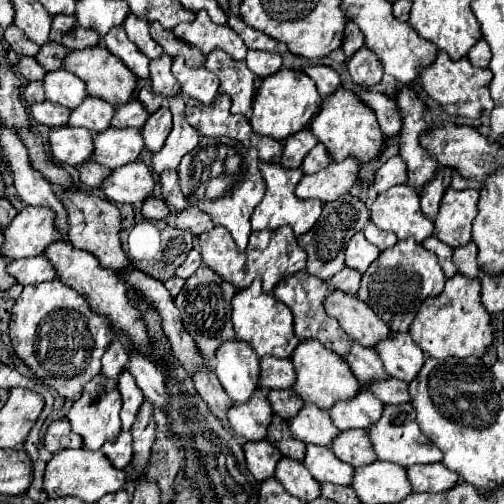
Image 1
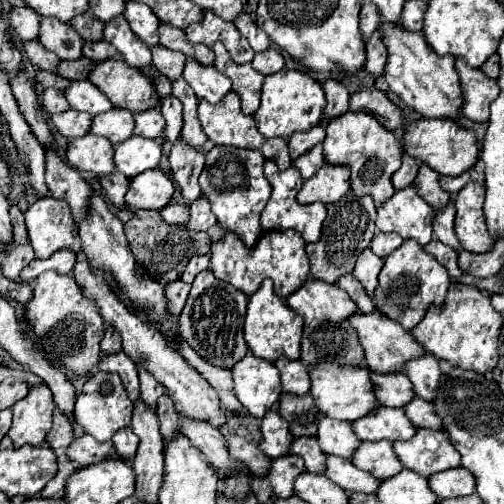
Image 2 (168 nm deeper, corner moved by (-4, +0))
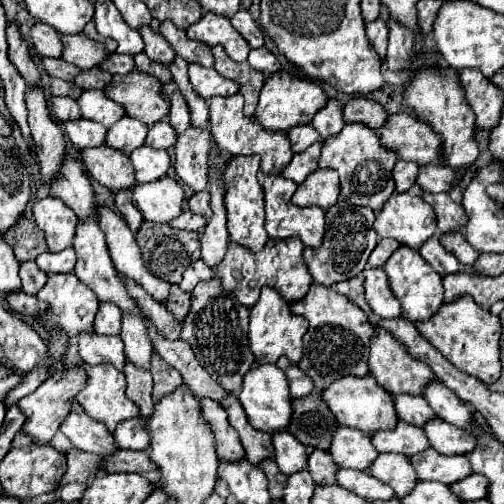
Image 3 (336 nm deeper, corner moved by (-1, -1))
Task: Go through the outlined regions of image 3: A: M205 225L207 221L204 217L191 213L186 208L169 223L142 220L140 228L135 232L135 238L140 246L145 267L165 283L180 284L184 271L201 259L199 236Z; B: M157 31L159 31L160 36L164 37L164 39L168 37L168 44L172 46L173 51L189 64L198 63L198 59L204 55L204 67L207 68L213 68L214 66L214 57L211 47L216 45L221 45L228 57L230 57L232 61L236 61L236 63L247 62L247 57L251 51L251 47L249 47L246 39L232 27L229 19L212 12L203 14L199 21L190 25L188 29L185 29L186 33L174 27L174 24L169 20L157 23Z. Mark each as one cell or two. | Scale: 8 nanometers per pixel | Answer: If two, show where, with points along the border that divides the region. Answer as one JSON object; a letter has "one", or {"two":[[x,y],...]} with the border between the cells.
{"A":{"two":[[169,223],[176,228],[197,231],[199,233]]},"B":{"two":[[186,33],[189,38],[204,42],[210,47]]}}

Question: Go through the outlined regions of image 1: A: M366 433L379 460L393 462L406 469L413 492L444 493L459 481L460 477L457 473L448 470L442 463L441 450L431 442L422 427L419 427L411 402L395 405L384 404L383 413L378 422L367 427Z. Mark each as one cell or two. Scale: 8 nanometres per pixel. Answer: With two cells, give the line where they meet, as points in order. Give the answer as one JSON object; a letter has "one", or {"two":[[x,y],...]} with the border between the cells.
{"A":{"two":[[441,462],[434,461],[426,464],[414,464],[405,468]]}}

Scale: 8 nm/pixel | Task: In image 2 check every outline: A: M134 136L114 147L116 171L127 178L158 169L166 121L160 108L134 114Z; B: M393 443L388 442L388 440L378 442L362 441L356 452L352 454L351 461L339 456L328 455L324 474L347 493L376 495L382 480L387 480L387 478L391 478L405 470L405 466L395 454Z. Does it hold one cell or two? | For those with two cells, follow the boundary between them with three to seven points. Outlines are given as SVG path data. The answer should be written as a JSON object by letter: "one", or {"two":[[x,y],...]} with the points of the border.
{"A":{"two":[[134,135],[148,138],[162,140]]},"B":{"two":[[350,461],[365,472],[373,474],[381,480]]}}

